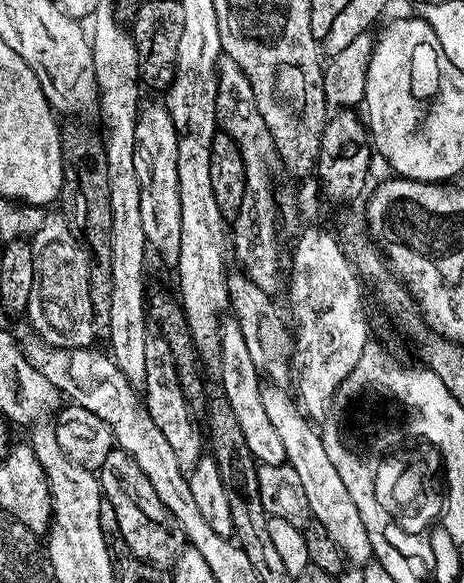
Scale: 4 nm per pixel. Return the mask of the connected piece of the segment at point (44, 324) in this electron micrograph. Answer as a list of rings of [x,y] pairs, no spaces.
[[[46,212],[43,227],[31,237],[37,284],[29,300],[27,318],[33,324],[32,332],[48,345],[60,349],[84,349],[94,344],[95,308],[88,286],[89,253],[62,214],[52,212]]]

